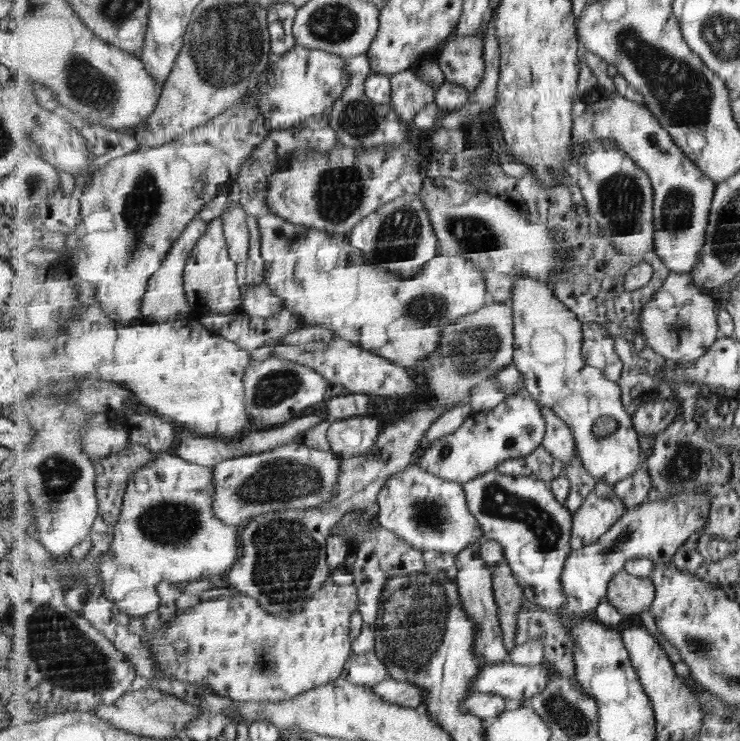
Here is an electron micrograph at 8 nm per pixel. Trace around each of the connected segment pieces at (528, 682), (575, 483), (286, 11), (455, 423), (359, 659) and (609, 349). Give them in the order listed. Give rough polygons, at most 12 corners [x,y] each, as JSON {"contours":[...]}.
{"contours":[[[546,663],[483,666],[469,692],[533,698],[555,674]],[[578,451],[566,462],[571,492],[566,507],[579,512],[598,483]],[[296,2],[269,8],[272,61],[295,44]],[[468,403],[445,412],[423,438],[413,463],[429,442],[455,432],[473,413]],[[376,651],[351,653],[343,678],[369,686],[390,678]],[[583,323],[587,364],[618,382],[624,362],[602,325]]]}

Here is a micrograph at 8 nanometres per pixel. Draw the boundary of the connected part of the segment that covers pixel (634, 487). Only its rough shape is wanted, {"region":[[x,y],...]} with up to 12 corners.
{"region":[[647,466],[613,485],[631,509],[645,503],[653,488]]}

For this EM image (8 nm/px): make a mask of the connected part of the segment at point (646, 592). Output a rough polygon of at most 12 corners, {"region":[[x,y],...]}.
{"region":[[623,569],[607,599],[629,616],[652,608],[654,580]]}

